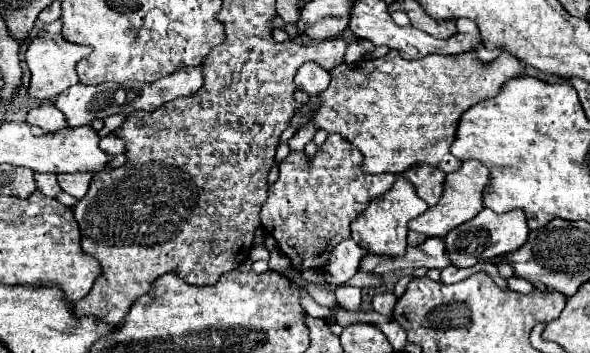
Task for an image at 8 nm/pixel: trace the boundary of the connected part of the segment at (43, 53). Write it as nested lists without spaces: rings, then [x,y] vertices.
[[[55,20],[53,24],[47,24],[37,38],[33,38],[25,50],[25,62],[31,72],[31,84],[29,84],[29,96],[31,98],[43,98],[43,100],[55,100],[65,88],[79,82],[75,64],[79,58],[85,58],[91,54],[91,46],[79,46],[63,40],[61,36],[61,20]]]

